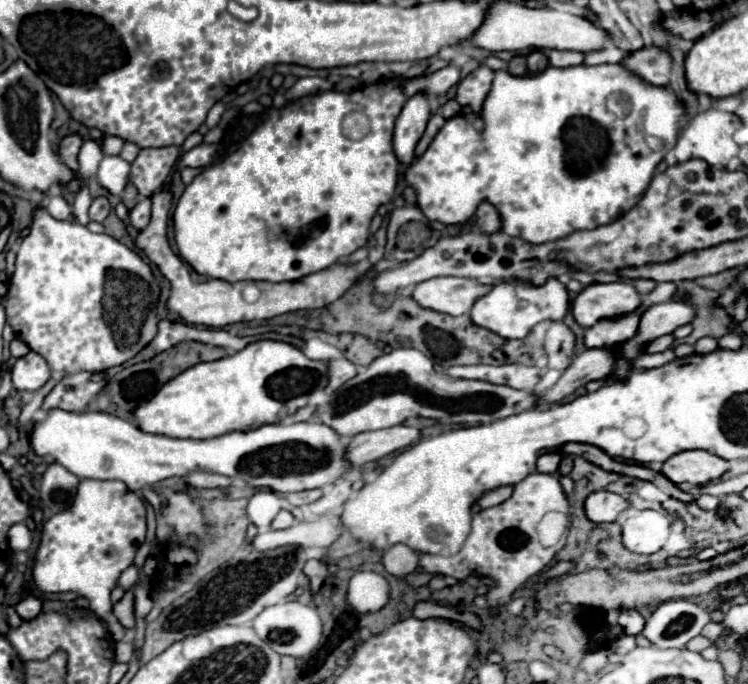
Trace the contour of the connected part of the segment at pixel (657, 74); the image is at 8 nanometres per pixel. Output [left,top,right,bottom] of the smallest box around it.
[620,46,674,86]

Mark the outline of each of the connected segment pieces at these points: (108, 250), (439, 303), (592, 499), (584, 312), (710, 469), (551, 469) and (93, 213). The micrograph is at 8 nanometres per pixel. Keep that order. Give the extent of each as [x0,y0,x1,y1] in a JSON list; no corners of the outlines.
[[4,206,160,374],[410,276,490,316],[584,490,628,522],[572,282,642,328],[662,450,728,486],[538,452,562,474],[90,196,110,222]]

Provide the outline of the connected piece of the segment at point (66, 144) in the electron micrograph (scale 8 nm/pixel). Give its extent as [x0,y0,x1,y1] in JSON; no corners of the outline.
[60,134,82,174]

